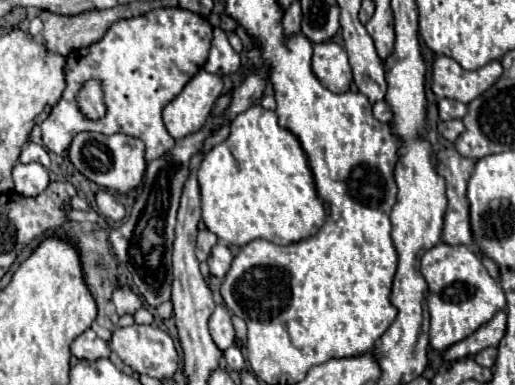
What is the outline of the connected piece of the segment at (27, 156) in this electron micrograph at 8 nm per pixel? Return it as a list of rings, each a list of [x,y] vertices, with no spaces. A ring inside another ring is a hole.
[[[26,142],[22,148],[22,154],[20,154],[20,162],[24,164],[30,162],[38,162],[44,166],[44,168],[50,168],[51,159],[47,150],[35,143]]]

